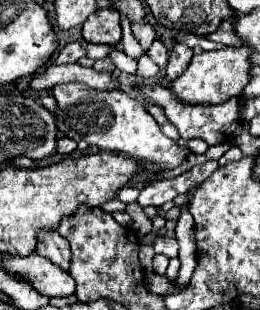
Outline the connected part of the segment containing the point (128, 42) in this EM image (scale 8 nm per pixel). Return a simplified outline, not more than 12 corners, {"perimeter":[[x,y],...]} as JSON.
{"perimeter":[[121,17],[121,49],[139,59],[145,55],[131,33],[131,21]]}

